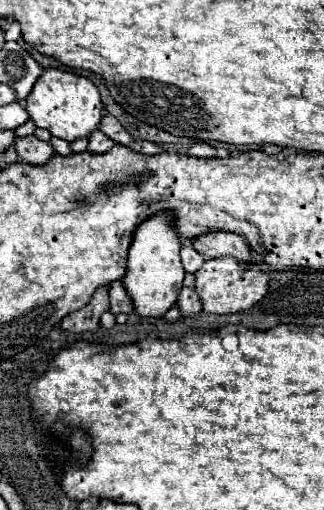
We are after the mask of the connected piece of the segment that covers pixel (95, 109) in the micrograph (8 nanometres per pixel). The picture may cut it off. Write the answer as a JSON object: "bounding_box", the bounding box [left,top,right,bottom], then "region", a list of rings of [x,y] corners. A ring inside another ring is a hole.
{"bounding_box":[25,69,103,141],"region":[[[47,69],[35,83],[31,95],[25,99],[25,111],[29,119],[47,129],[53,137],[61,137],[65,141],[75,141],[81,137],[89,137],[103,119],[103,103],[97,87],[87,79],[59,69]]]}

